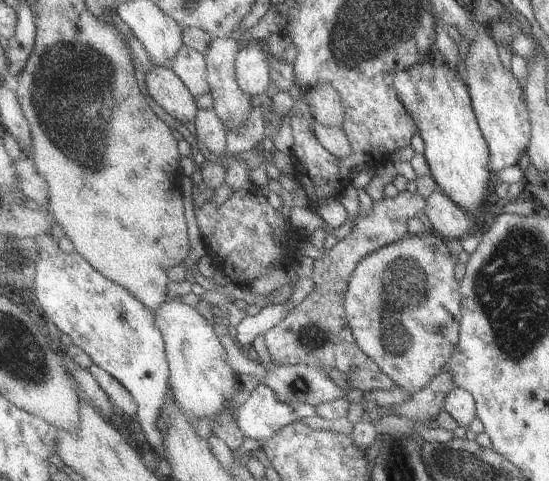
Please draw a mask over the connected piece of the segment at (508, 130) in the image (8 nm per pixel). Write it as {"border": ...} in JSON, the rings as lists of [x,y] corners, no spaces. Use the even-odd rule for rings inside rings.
{"border":[[[482,25],[466,52],[466,84],[478,126],[488,146],[488,168],[493,173],[518,162],[530,140],[530,121],[524,91],[518,78],[499,61],[498,45]]]}

